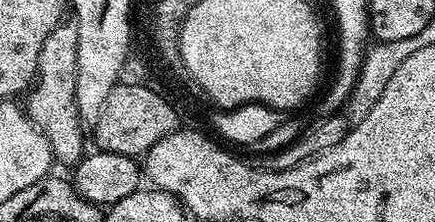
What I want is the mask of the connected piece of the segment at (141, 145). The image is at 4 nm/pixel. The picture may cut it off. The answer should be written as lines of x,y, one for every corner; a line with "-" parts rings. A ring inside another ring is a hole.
122,83
113,87
105,98
105,108
101,119
93,127
96,150
116,153
126,157
142,158
165,135
169,135
180,124
180,114
174,104
170,105
162,92
149,87
125,86

